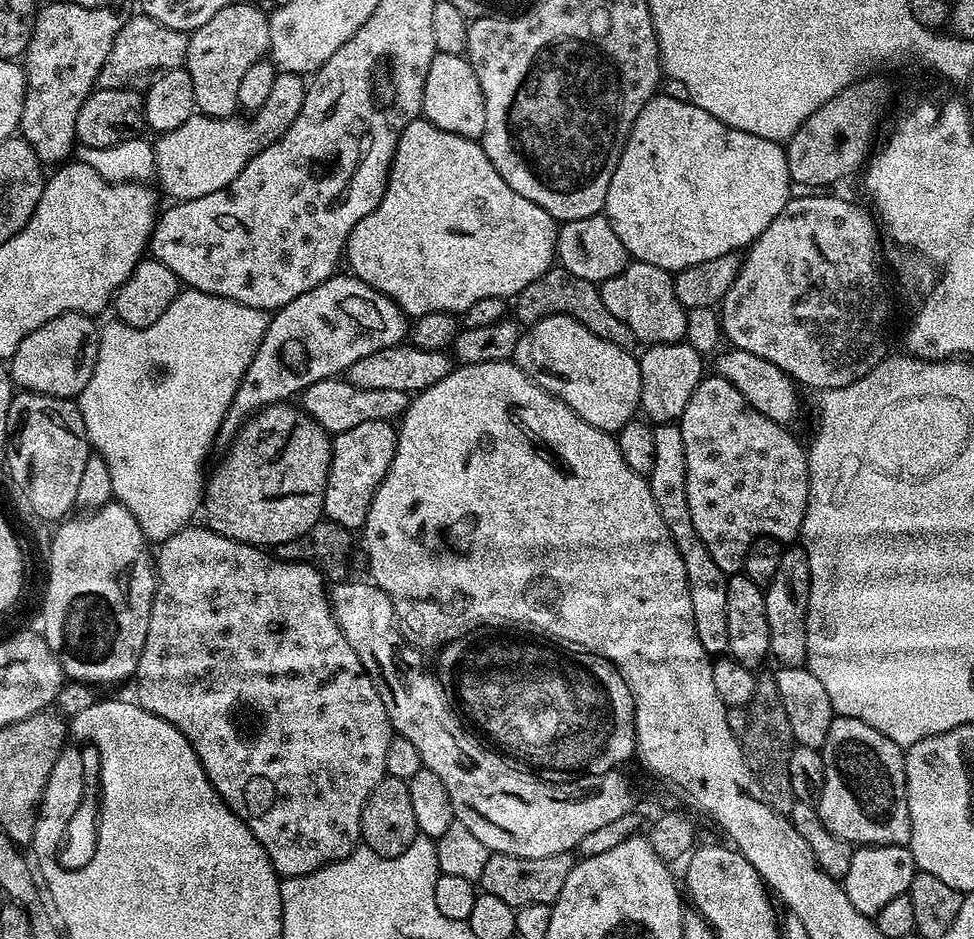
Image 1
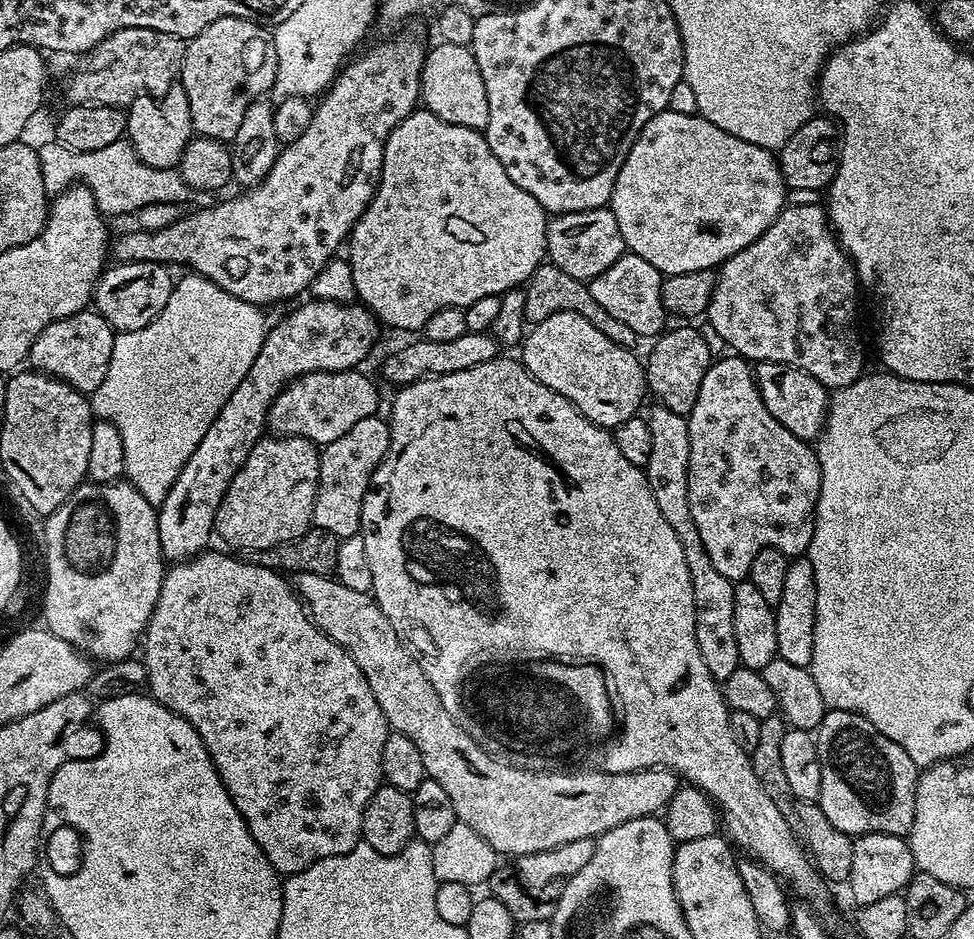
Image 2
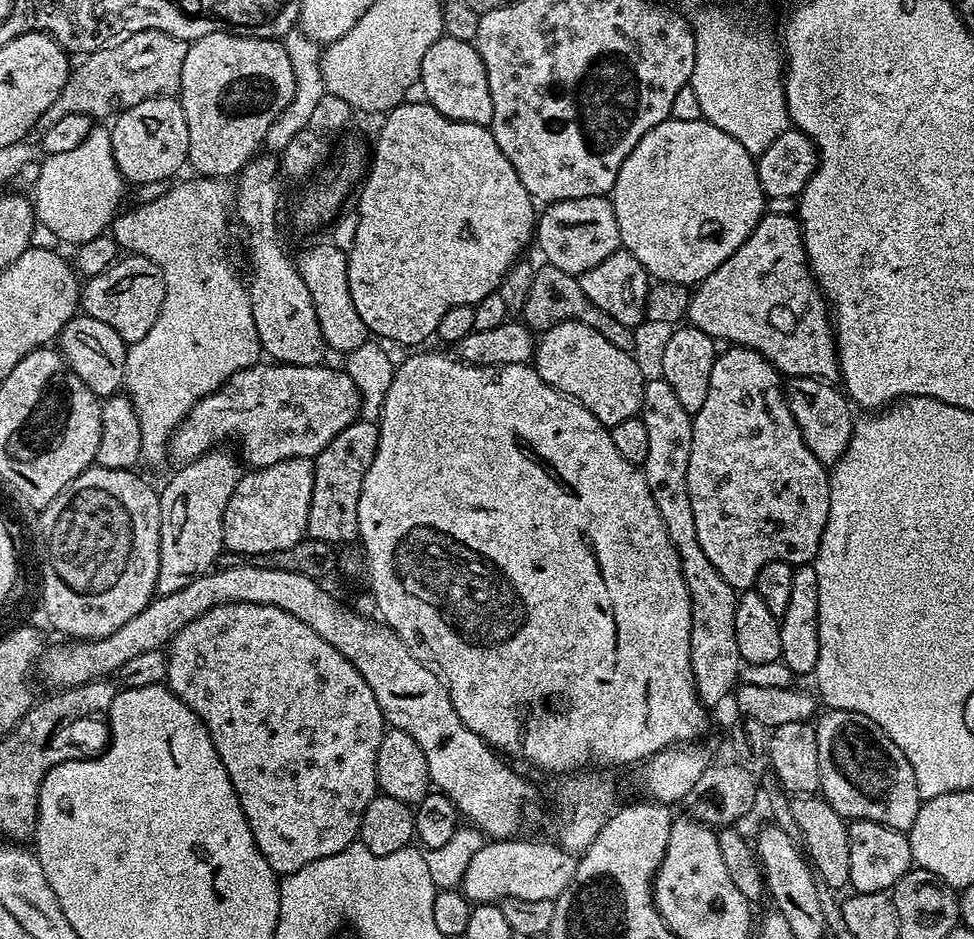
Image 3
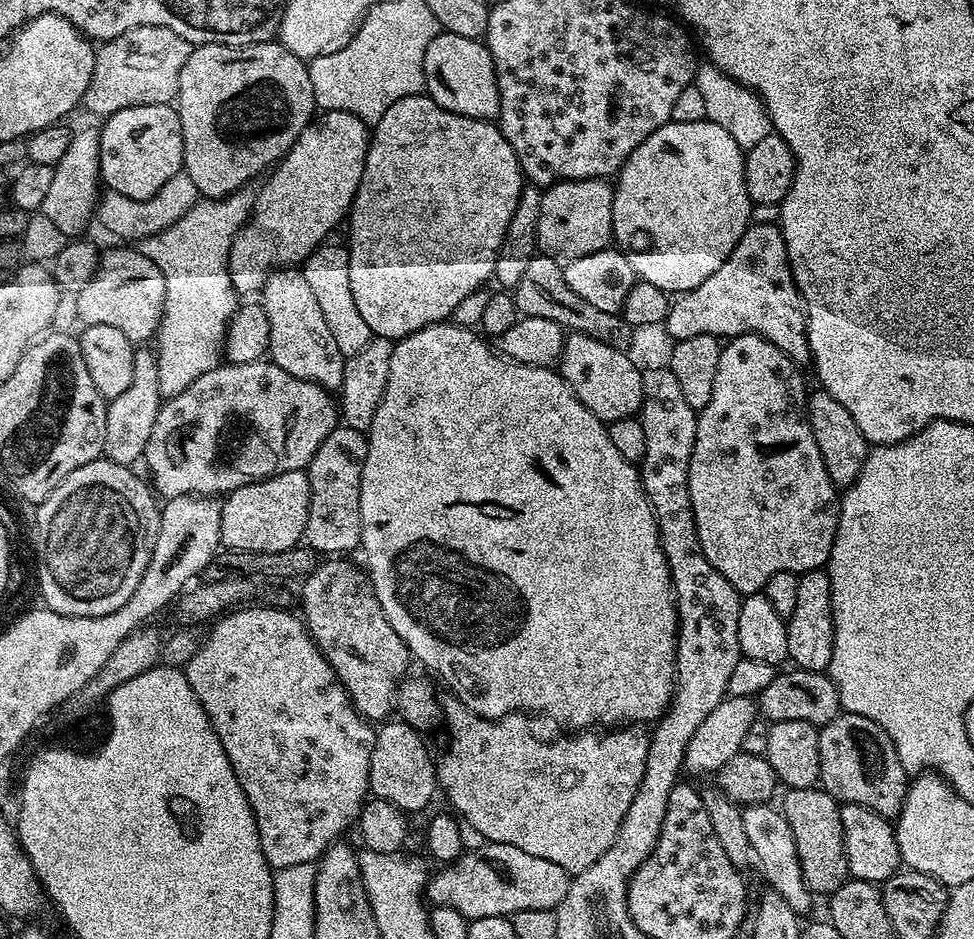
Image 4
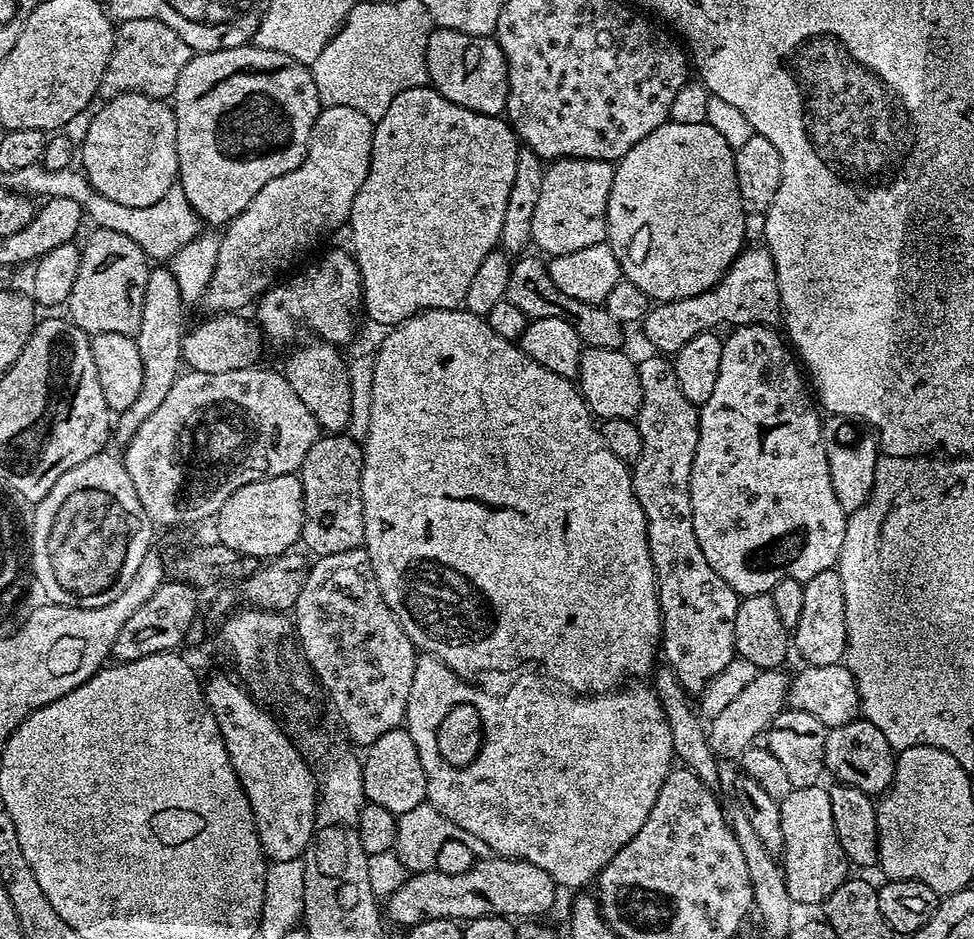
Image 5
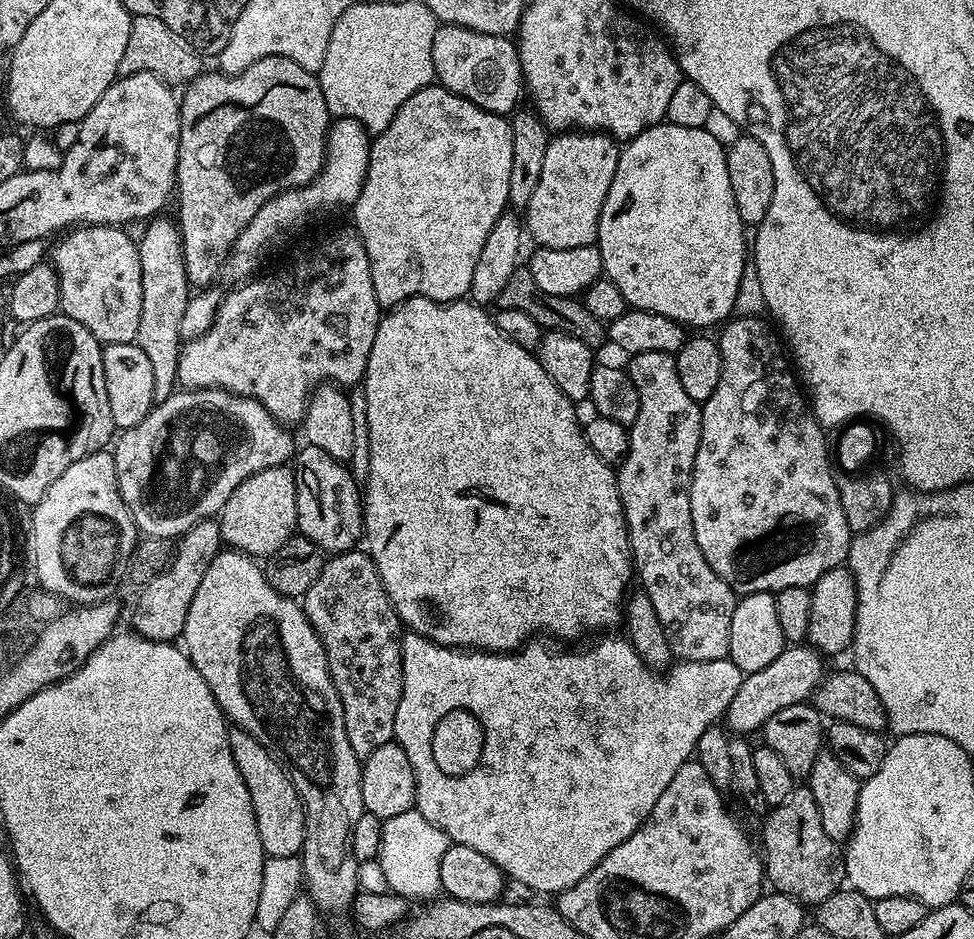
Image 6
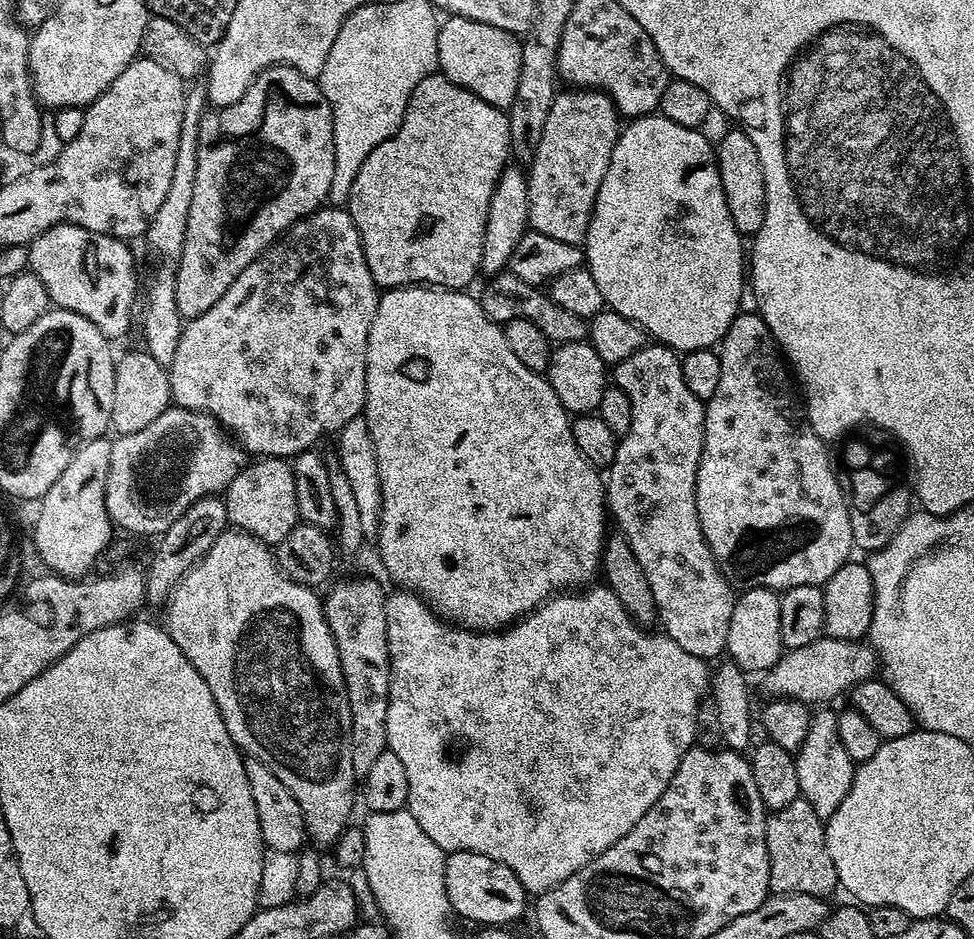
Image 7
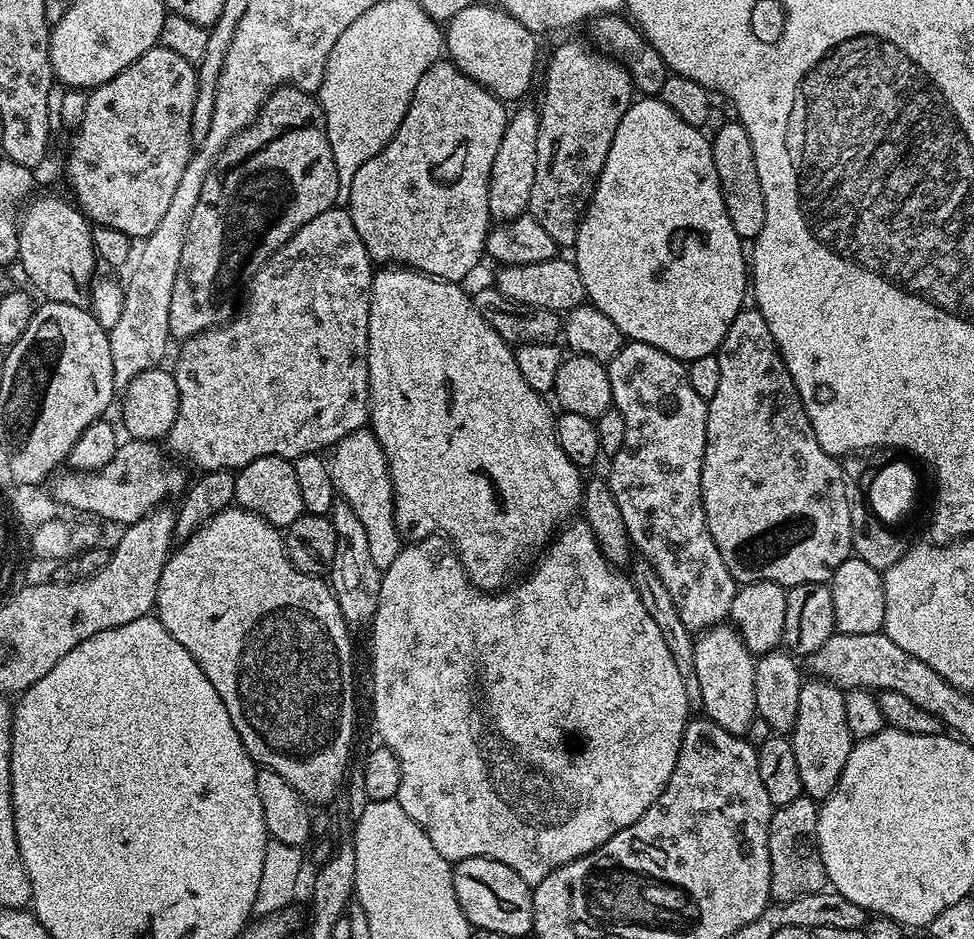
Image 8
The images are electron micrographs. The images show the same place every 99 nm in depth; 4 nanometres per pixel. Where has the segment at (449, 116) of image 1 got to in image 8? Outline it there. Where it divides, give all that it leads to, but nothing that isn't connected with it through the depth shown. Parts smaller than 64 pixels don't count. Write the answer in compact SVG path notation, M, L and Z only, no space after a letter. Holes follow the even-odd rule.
M473 2L470 6L466 6L466 10L458 10L454 18L447 20L443 33L446 56L452 65L462 70L462 74L474 78L474 82L490 90L490 94L494 94L499 100L505 102L520 100L531 90L532 78L536 74L537 33L526 30L526 26L522 26L522 22L518 22L518 18L504 11L503 7L496 5L495 8L492 4Z

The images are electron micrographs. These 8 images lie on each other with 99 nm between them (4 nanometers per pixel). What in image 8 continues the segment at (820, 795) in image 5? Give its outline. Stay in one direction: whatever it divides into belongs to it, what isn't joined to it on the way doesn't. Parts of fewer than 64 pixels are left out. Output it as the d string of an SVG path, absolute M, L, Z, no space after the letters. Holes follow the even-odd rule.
M800 795L794 802L779 805L770 818L768 849L770 850L770 897L775 903L790 902L802 898L802 894L814 894L829 887L828 875L820 857L818 830L818 804L809 796Z

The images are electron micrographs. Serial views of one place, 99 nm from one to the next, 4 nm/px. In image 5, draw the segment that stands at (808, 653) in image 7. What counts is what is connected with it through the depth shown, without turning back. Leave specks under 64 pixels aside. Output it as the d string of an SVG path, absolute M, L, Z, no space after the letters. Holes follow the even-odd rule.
M760 670L757 671L754 682L738 694L738 698L733 698L727 706L722 709L722 714L711 717L710 720L710 739L714 754L721 761L739 761L740 755L748 748L757 743L756 740L767 733L768 727L772 725L772 719L779 712L785 711L788 699L789 673L784 670ZM712 724L712 728L711 728Z

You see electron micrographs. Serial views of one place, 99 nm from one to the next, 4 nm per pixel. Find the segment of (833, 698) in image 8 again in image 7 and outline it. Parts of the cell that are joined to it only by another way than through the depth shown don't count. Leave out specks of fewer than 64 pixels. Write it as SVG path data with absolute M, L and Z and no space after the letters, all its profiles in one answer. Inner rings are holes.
M824 706L812 712L810 730L806 732L806 742L795 752L796 769L798 770L798 786L800 799L810 802L814 814L827 821L842 806L842 798L850 794L850 786L854 782L857 765L846 754L846 746L842 746L842 738L838 738L838 715L831 712L831 707Z

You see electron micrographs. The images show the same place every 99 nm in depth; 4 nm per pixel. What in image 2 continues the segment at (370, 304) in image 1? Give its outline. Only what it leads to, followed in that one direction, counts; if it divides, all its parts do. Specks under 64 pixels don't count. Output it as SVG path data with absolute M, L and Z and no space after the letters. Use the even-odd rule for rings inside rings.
M309 298L305 304L300 304L285 320L280 320L276 325L267 329L262 350L258 350L258 358L254 358L254 366L238 382L238 390L226 398L226 406L218 410L210 430L202 434L202 442L190 454L186 466L182 470L174 486L169 490L164 503L159 507L156 521L158 522L158 534L160 535L160 550L164 553L165 561L179 562L190 560L193 556L200 555L209 547L208 539L213 539L216 527L216 515L218 506L238 470L246 462L250 450L265 435L268 424L268 412L275 402L280 391L293 380L306 374L315 372L347 372L355 369L359 360L368 356L368 351L376 344L380 336L382 325L374 313L359 302L341 302L338 300L324 300Z

